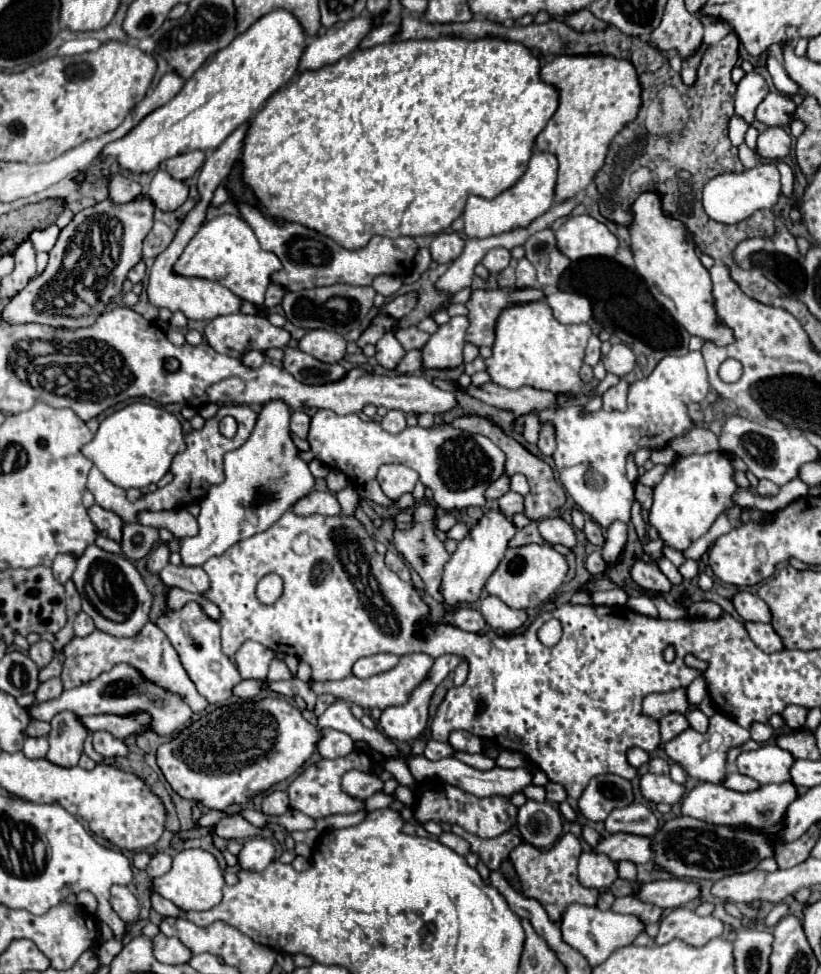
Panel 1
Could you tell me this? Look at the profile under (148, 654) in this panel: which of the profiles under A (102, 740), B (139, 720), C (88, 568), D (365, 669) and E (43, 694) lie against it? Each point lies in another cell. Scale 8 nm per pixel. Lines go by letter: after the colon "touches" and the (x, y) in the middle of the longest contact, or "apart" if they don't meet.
A: apart
B: apart
C: touches (121, 637)
D: apart
E: touches (62, 683)

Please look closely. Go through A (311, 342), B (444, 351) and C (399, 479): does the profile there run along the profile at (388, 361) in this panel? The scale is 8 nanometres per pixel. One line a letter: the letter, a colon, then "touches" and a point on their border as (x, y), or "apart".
A: apart
B: apart
C: apart

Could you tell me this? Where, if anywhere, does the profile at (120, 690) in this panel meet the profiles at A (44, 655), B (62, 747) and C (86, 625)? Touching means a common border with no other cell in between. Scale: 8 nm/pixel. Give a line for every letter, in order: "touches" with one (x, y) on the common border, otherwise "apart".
A: apart
B: touches (64, 711)
C: apart

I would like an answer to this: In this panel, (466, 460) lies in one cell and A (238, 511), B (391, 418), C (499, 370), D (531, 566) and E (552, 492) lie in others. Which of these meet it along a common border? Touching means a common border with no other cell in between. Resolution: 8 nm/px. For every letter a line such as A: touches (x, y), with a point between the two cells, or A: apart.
A: touches (301, 458)
B: touches (388, 431)
C: apart
D: apart
E: touches (487, 437)

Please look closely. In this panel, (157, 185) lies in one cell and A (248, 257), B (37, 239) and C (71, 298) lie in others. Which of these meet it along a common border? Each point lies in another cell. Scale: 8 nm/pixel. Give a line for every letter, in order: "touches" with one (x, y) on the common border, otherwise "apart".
A: apart
B: apart
C: touches (151, 200)

